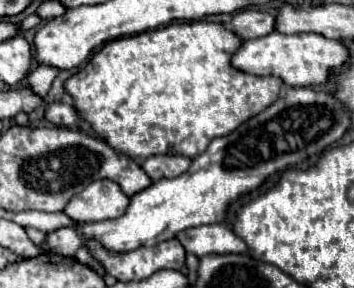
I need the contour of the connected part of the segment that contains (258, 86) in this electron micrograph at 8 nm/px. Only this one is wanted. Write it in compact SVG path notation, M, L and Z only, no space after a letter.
M174 22L164 28L106 42L78 74L64 82L64 90L72 96L72 106L80 118L118 154L138 162L154 154L182 154L196 158L206 150L212 138L234 132L248 118L266 110L280 94L280 78L258 78L230 66L230 58L240 42L242 40L232 30L222 28L222 24Z

